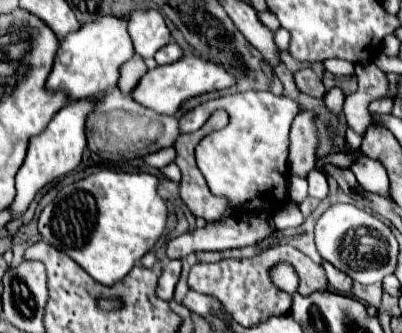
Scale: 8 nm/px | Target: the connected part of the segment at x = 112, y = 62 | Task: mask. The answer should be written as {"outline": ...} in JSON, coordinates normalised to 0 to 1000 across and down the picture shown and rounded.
{"outline":[[[256,48],[236,66],[206,72],[197,90],[157,114],[117,240],[117,264],[162,270],[177,300],[236,288],[246,276],[261,276],[266,264],[286,264],[301,192],[311,192],[331,162],[336,156],[316,96],[316,60],[296,48]]]}

